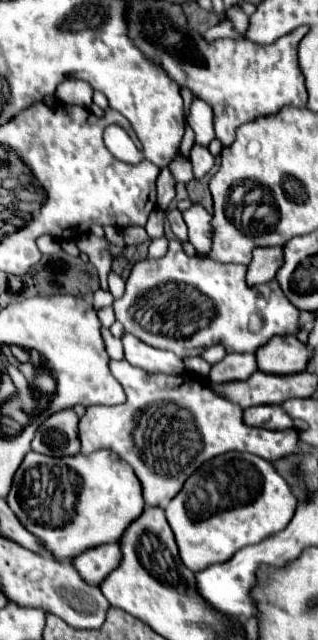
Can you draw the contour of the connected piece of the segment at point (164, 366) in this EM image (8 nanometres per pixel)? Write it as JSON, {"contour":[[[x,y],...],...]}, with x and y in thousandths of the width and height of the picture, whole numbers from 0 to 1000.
{"contour":[[[393,519],[384,536],[393,561],[462,583],[557,583],[582,577],[550,552],[465,541],[409,520]]]}

